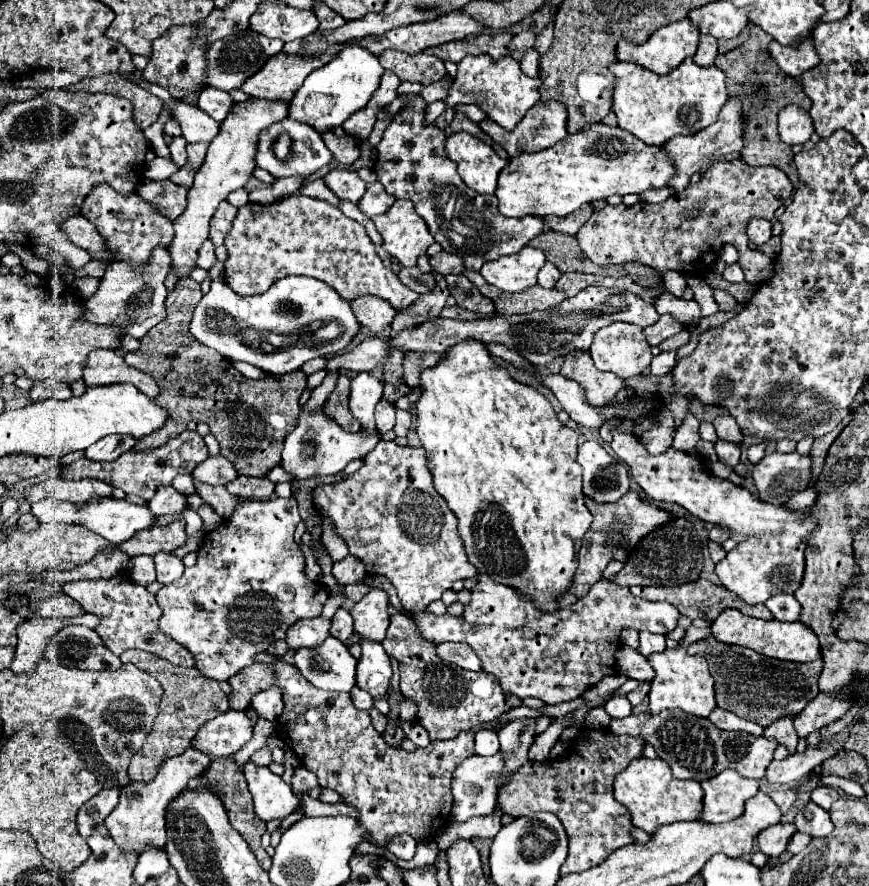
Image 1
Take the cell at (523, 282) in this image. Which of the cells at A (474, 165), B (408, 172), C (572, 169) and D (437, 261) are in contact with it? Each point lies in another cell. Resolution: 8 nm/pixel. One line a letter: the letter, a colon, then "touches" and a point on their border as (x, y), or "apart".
A: apart
B: touches (503, 255)
C: apart
D: apart

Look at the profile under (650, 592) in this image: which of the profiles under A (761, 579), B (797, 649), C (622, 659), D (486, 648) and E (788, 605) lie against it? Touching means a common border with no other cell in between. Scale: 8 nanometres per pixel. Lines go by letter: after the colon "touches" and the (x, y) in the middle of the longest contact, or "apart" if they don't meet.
A: touches (739, 598)
B: touches (743, 613)
C: apart
D: touches (654, 601)
E: touches (769, 610)

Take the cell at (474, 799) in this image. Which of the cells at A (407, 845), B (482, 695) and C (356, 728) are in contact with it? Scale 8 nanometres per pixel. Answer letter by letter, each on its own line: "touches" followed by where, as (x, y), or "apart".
A: apart
B: apart
C: touches (451, 782)

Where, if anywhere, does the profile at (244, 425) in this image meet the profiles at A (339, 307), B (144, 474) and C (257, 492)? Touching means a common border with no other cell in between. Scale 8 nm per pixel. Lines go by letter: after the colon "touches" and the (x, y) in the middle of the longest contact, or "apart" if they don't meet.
A: touches (200, 341)
B: touches (161, 444)
C: touches (252, 476)

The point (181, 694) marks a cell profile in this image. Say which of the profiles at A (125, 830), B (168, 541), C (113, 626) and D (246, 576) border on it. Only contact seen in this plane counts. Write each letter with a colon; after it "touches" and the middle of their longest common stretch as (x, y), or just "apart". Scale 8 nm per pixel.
A: touches (159, 766)
B: apart
C: touches (157, 657)
D: touches (206, 675)

